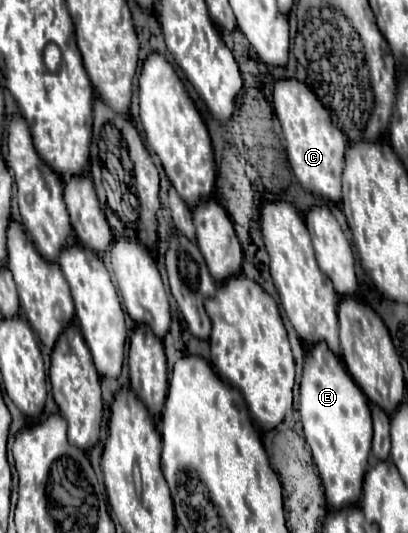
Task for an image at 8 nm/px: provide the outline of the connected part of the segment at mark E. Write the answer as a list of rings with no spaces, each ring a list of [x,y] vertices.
[[[319,342],[305,360],[299,412],[305,440],[319,468],[327,504],[337,510],[357,504],[363,492],[363,476],[371,452],[369,442],[373,438],[373,424],[365,394],[357,390],[357,384],[349,378],[343,362],[327,348],[325,342]]]

